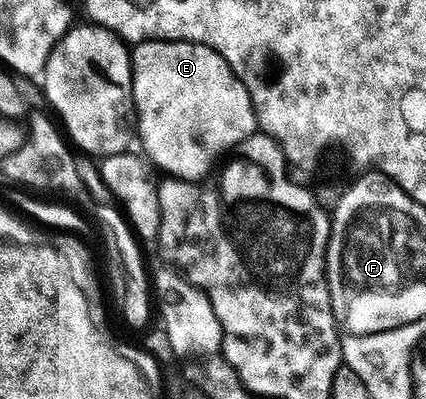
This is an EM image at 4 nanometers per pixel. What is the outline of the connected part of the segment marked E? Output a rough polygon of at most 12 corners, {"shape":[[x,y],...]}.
{"shape":[[200,43],[130,48],[142,154],[206,180],[256,134],[245,85]]}

